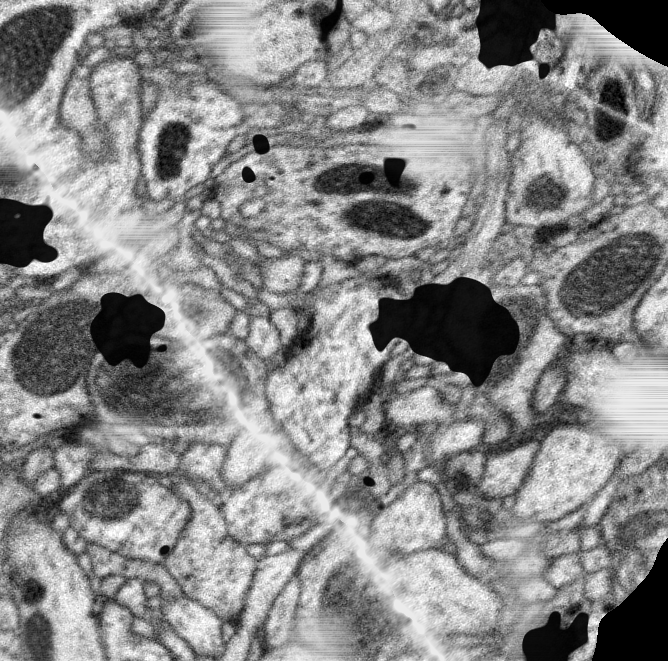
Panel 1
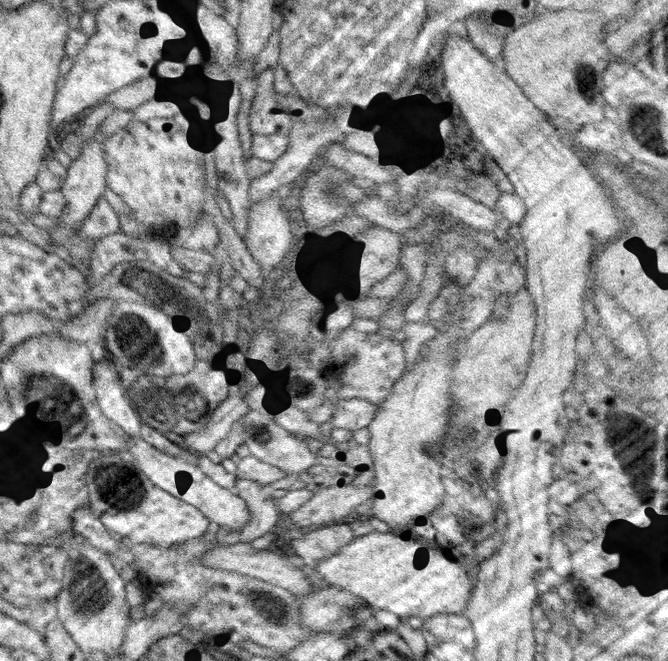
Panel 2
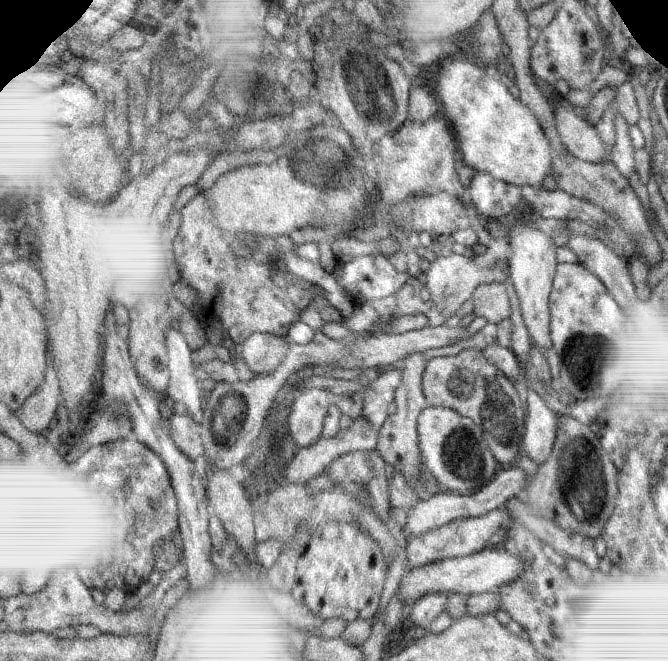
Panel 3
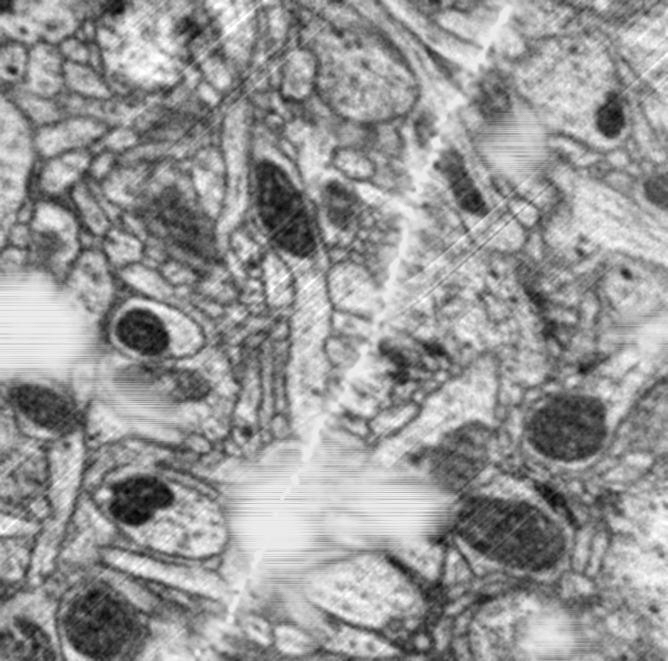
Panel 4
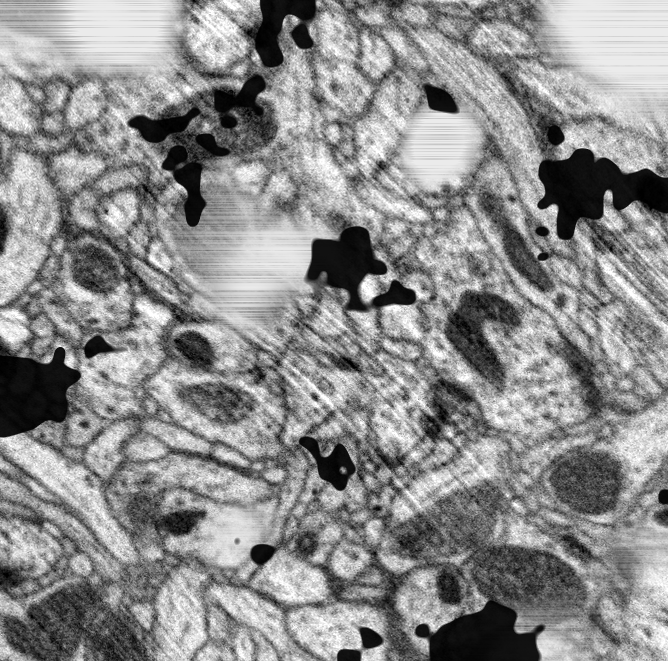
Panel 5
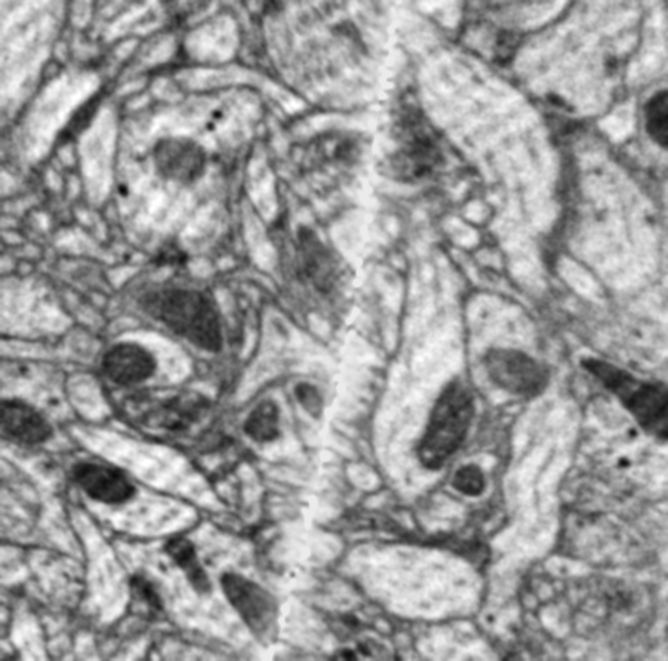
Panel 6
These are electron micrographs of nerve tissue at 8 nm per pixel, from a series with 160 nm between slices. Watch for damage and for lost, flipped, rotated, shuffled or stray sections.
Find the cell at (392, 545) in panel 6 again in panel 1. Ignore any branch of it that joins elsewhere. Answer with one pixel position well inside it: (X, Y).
(572, 467)

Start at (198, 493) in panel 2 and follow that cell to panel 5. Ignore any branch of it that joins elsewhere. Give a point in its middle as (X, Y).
(280, 577)

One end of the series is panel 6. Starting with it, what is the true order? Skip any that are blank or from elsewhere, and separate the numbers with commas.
6, 2, 3, 4, 5, 1

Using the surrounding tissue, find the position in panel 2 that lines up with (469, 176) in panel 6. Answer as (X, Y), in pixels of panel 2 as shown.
(492, 164)

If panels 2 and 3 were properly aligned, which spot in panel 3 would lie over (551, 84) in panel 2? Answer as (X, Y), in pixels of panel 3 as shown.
(8, 347)

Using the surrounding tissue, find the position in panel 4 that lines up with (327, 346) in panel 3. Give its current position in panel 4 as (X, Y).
(319, 331)

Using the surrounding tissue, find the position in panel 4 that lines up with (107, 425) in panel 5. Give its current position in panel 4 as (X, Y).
(64, 417)

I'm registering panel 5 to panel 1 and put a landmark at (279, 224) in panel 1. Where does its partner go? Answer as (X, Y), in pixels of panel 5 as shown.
(441, 299)

